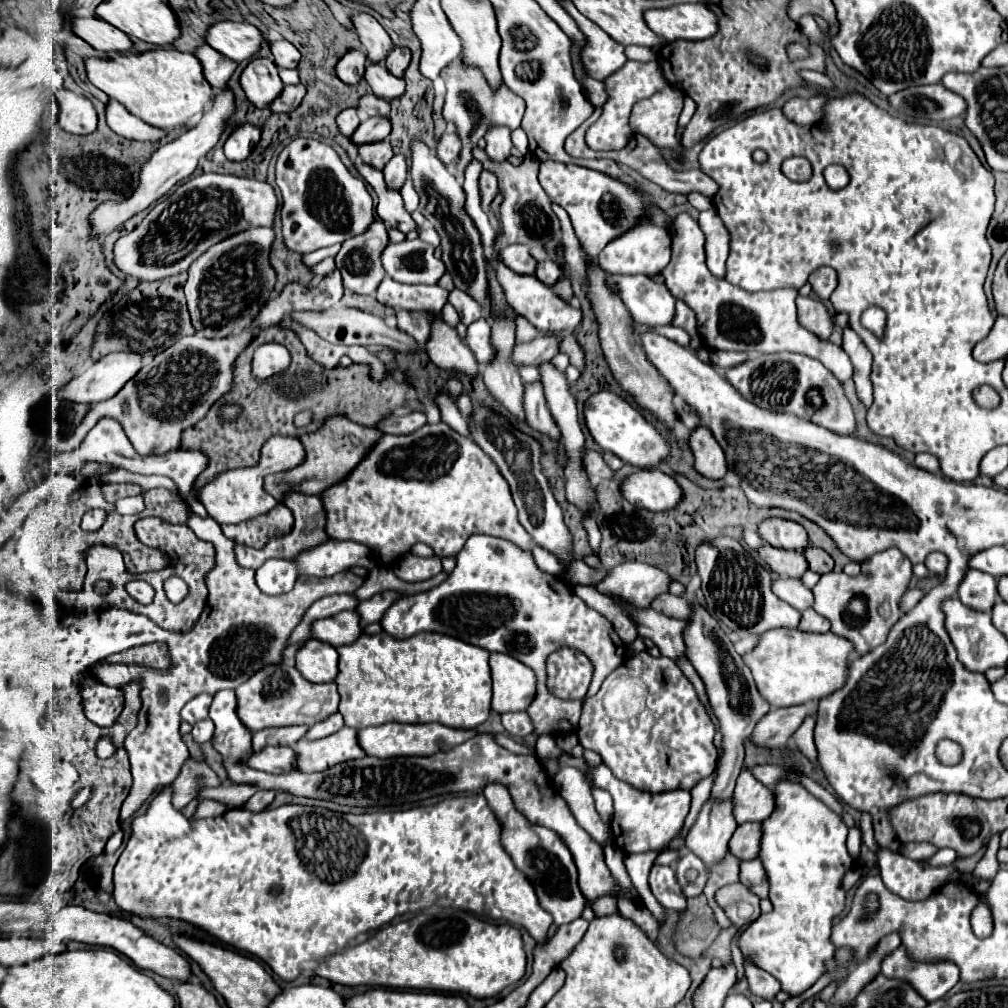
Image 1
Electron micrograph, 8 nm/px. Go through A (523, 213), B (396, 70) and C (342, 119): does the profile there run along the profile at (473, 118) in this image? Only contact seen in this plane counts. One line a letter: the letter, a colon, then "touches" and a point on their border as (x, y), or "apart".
A: touches (471, 150)
B: apart
C: apart

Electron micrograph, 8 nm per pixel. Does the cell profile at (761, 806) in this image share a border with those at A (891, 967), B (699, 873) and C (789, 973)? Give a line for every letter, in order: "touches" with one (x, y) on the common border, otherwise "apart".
A: apart
B: apart
C: touches (773, 807)

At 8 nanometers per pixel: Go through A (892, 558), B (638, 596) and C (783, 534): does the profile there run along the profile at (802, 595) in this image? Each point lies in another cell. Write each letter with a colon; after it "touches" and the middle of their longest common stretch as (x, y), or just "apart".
A: touches (812, 597)
B: apart
C: apart

